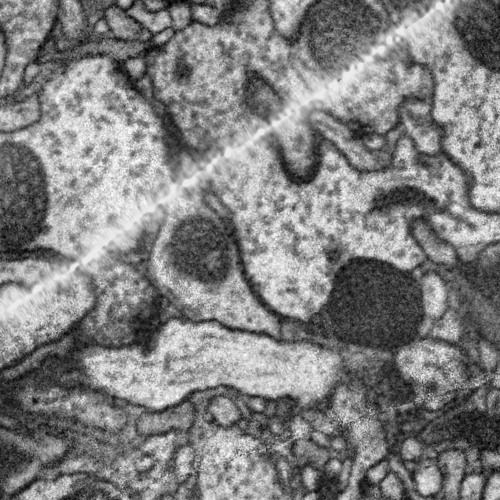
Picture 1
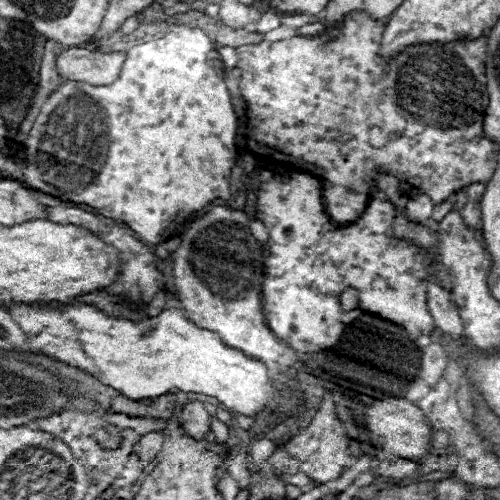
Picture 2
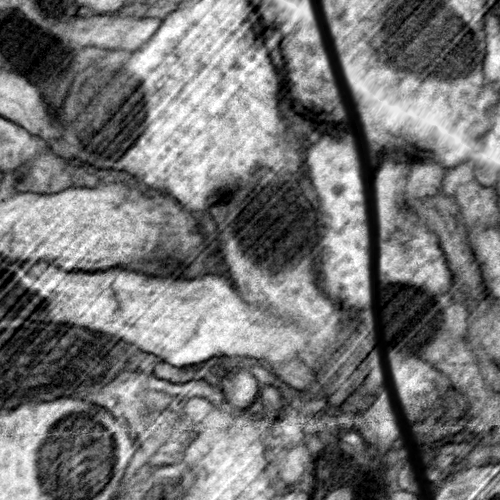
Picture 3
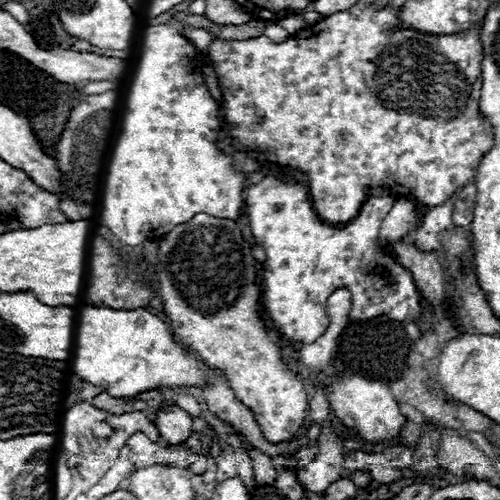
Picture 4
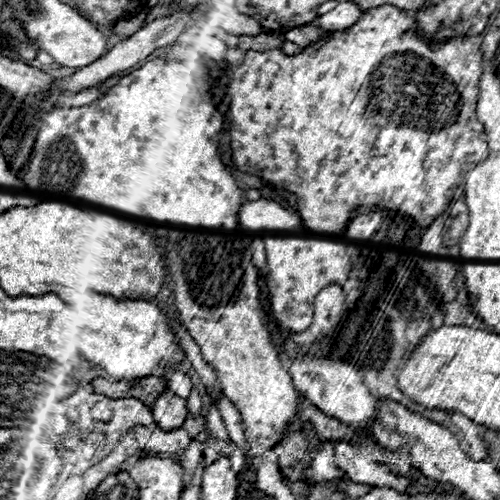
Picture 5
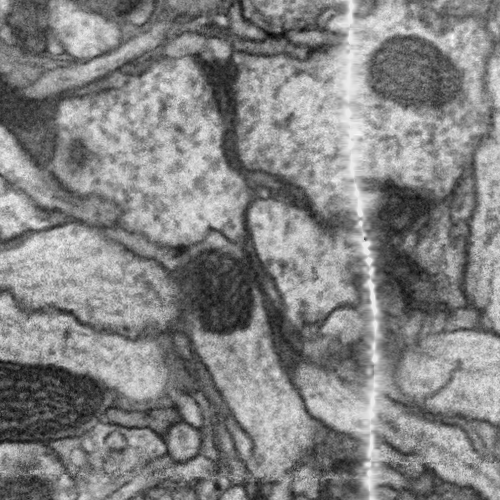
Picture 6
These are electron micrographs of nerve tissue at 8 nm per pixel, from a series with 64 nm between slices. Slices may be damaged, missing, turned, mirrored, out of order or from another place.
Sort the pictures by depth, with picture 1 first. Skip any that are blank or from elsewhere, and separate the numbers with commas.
1, 2, 3, 4, 5, 6

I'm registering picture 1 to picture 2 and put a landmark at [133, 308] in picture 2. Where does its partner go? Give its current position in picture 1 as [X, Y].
[130, 327]

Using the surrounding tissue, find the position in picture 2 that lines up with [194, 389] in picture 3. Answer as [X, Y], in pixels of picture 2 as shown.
[151, 424]

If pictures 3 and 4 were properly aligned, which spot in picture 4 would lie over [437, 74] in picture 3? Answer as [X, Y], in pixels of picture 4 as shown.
[433, 118]

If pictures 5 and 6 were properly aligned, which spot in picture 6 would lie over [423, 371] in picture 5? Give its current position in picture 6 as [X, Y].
[435, 374]

